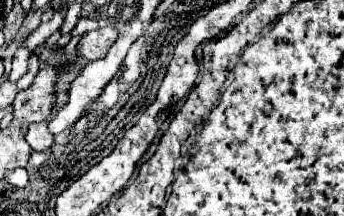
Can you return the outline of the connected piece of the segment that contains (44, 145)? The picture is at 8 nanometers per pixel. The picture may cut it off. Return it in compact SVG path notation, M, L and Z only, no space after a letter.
M40 122L40 124L32 124L32 126L28 128L26 140L28 140L28 144L30 144L36 152L46 152L46 150L52 146L54 136L48 132L46 122Z

